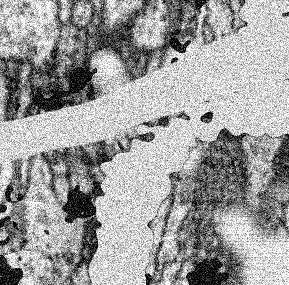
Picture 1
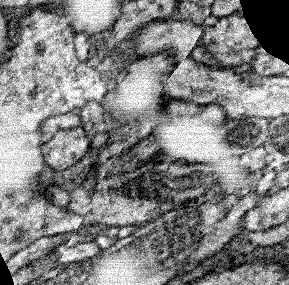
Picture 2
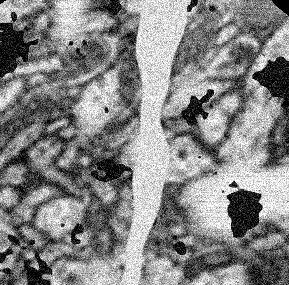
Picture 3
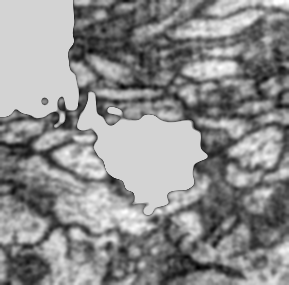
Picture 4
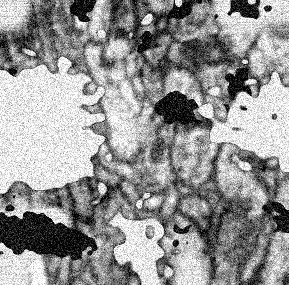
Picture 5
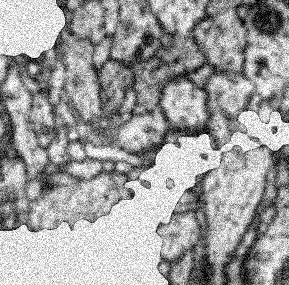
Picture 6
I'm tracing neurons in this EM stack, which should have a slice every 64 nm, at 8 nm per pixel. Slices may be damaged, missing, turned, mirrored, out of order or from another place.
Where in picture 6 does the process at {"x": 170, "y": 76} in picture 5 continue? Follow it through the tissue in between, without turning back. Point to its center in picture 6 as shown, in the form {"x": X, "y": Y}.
{"x": 186, "y": 105}

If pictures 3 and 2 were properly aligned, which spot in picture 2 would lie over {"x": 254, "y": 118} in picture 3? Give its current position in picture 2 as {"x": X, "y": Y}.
{"x": 202, "y": 89}

